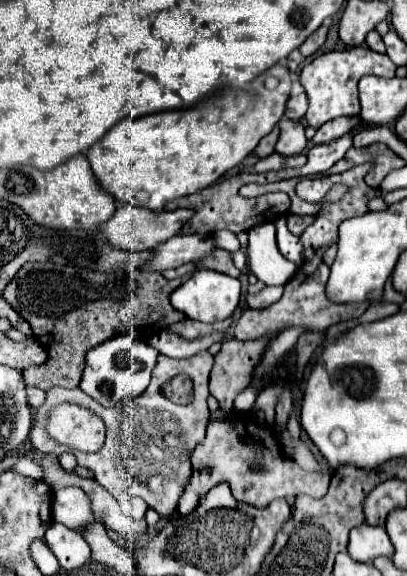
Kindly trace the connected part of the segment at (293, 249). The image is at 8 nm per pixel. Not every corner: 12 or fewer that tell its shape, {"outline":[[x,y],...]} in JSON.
{"outline":[[285,217],[275,221],[277,243],[285,259],[298,267],[304,261],[299,237],[285,227]]}

